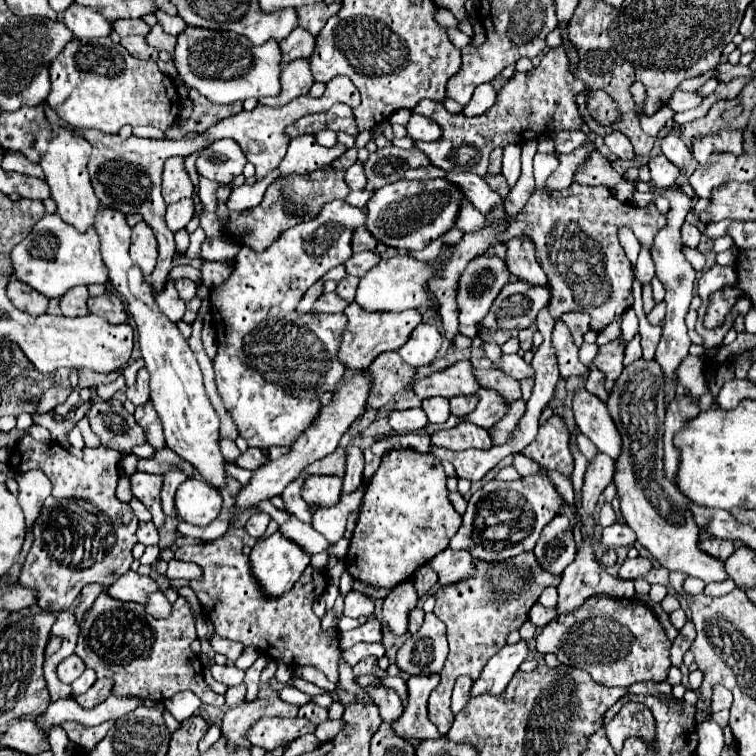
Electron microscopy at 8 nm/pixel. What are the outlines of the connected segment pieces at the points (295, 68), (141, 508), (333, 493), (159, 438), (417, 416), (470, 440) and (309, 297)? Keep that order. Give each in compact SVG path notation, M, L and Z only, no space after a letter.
M295 59L293 63L283 67L281 73L281 95L277 97L265 97L259 103L269 107L283 107L285 103L293 101L295 97L307 95L313 85L313 75L309 71L309 59Z
M131 499L131 501L129 501L129 505L131 505L131 509L133 509L133 513L137 515L137 519L139 519L139 521L149 521L149 519L151 519L149 509L147 509L139 499Z
M307 475L301 497L307 503L317 503L319 507L333 507L339 501L341 493L341 479L333 475Z
M147 401L145 405L139 405L135 409L135 421L145 429L147 433L147 443L151 443L155 449L163 449L165 447L165 439L163 439L163 427L159 421L157 411L153 409L153 403Z
M407 409L407 411L393 411L389 415L389 425L397 433L407 433L407 431L419 431L427 425L427 415L423 409Z
M459 423L453 429L439 429L431 435L431 443L437 447L447 447L453 451L461 449L489 449L491 439L485 429L473 427L473 423Z
M317 281L317 283L303 295L301 303L297 305L297 313L307 313L307 311L311 311L315 299L317 299L321 293L323 293L323 281Z

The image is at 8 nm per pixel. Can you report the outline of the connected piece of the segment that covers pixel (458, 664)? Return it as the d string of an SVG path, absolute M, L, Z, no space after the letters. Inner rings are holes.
M531 551L521 553L505 563L485 563L485 561L475 563L477 563L477 575L473 579L447 585L437 591L437 605L433 611L447 625L447 641L449 641L449 655L441 671L441 681L429 697L429 719L437 725L441 735L447 735L453 723L449 703L455 679L459 675L477 679L485 663L505 645L507 635L527 621L527 613L537 603L541 591L549 585L557 587L561 581L559 575L543 571L537 565L535 555ZM493 585L507 585L507 591L495 591Z

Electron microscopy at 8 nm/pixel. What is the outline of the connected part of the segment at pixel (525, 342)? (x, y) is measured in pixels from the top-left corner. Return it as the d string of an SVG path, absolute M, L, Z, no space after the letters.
M533 325L533 327L527 327L527 329L523 329L523 331L519 331L517 333L517 337L519 337L519 341L521 341L521 349L523 351L529 351L529 349L533 349L533 333L537 331L537 327Z

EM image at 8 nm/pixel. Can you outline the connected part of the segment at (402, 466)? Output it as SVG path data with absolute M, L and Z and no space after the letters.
M413 449L389 451L367 485L345 559L347 571L353 579L391 589L407 581L437 553L445 551L459 527L461 515L449 501L447 475L441 461Z

